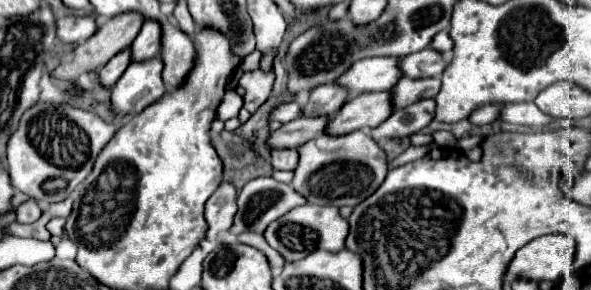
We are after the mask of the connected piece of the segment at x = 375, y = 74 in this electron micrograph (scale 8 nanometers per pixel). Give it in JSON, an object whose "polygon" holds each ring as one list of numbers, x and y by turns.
{"polygon":[[362,58,354,62,336,84,346,88,352,96,364,92,384,92,390,90,396,80,400,80,402,72,398,68,398,60,392,58]]}

